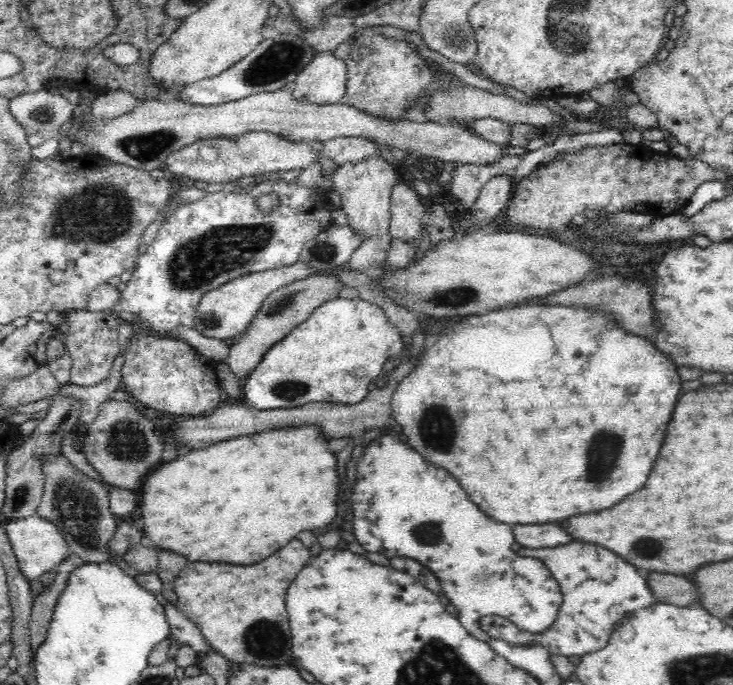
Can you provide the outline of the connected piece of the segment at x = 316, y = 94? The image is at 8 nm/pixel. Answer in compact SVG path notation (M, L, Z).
M317 52L292 83L294 98L317 105L341 102L347 91L347 66L332 52Z

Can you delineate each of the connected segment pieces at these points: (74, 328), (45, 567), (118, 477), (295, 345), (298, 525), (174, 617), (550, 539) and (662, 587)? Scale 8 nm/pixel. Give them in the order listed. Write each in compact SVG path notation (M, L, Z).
M80 309L72 310L64 314L68 321L64 344L68 356L73 361L70 368L70 384L78 386L94 386L98 382L104 382L113 369L114 360L119 352L118 331L121 320L118 314L109 311L90 312Z
M38 513L26 518L4 520L2 527L6 529L10 545L16 553L20 571L26 575L30 582L40 578L44 572L56 570L57 566L69 556L69 546L61 530L52 521L42 518Z
M108 399L103 402L96 420L92 424L81 423L77 432L84 435L82 452L101 474L104 484L124 490L140 490L146 474L154 470L164 452L164 443L158 438L156 424L148 419L144 408L132 399Z
M337 298L318 306L310 318L301 322L281 341L275 342L242 383L245 403L261 411L294 408L306 402L344 402L347 405L359 403L370 392L370 382L383 376L382 370L393 354L403 356L404 341L400 332L388 321L382 307L356 298Z
M318 426L268 430L205 446L208 448L202 446L202 450L192 450L146 478L140 510L144 539L150 546L178 552L190 562L254 564L286 546L300 532L324 528L336 518L340 484L336 456L328 450L328 440Z
M167 603L164 606L166 618L168 619L171 634L170 644L172 640L180 642L180 646L187 644L198 654L199 651L212 652L215 651L207 643L205 636L200 632L195 622L192 622L178 607Z
M530 524L530 526L516 526L514 540L522 547L544 548L570 544L570 534L564 532L558 524Z
M650 574L648 587L654 593L656 602L668 603L676 606L692 606L698 604L700 596L696 586L684 578L674 574Z

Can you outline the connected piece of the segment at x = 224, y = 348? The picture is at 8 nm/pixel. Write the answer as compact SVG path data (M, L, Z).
M185 326L178 328L175 338L180 338L180 340L194 347L198 353L209 361L213 361L216 364L229 364L230 346L226 341L208 338L195 328L186 328Z

